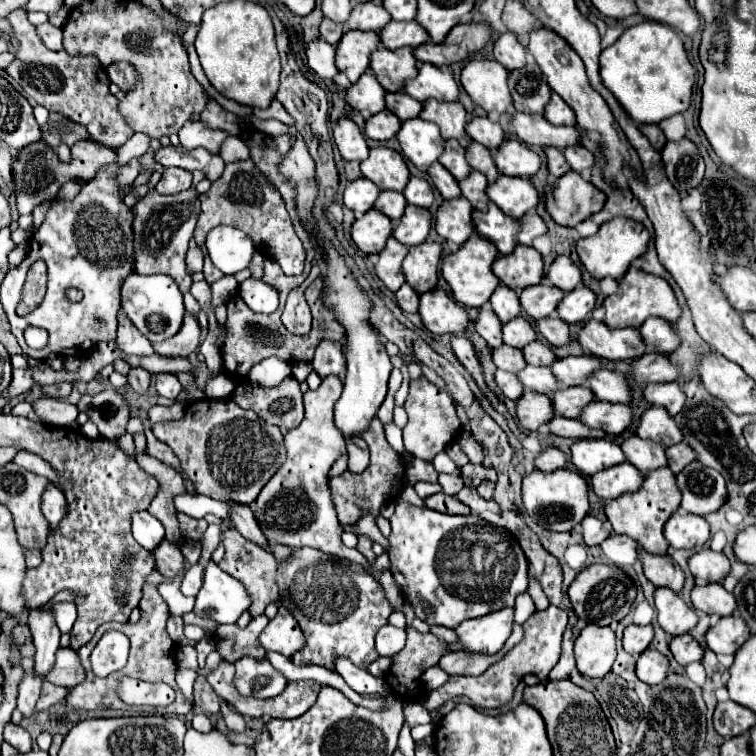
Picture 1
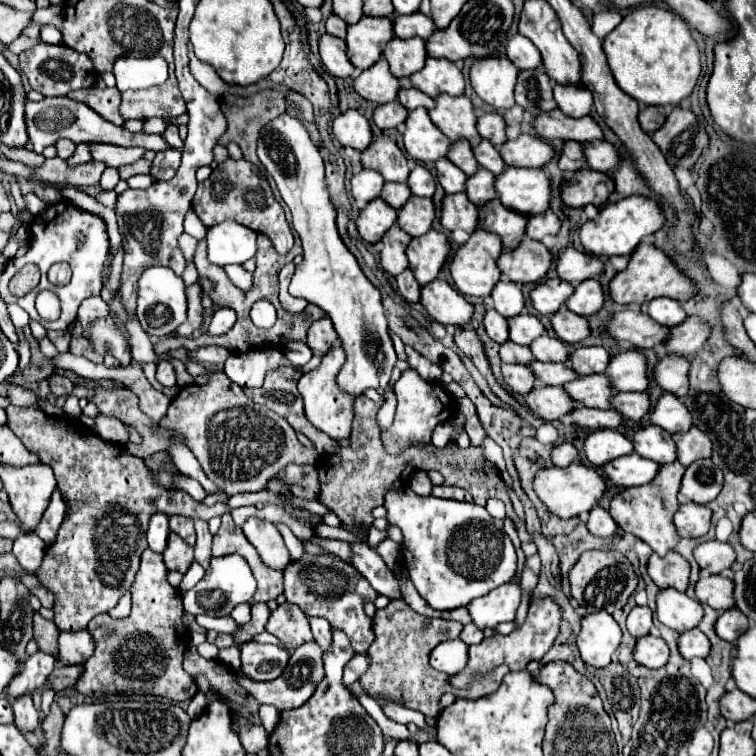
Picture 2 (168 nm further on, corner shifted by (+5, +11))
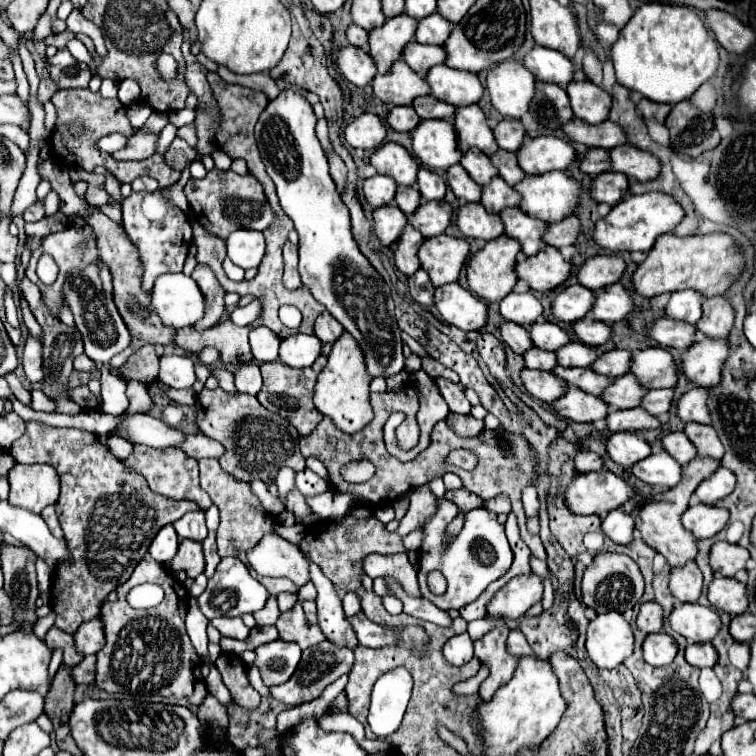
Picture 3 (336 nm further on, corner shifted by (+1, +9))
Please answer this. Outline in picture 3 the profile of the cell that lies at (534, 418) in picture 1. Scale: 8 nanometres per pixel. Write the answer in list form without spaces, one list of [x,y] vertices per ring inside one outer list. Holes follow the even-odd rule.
[[[570,387],[564,397],[552,403],[552,407],[560,417],[566,417],[568,421],[578,421],[578,423],[592,423],[598,419],[606,419],[610,409],[604,399],[584,393],[578,387]]]

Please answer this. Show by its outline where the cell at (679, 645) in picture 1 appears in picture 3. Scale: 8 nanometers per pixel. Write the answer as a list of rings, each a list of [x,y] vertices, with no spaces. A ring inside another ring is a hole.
[[[698,643],[686,647],[686,661],[698,669],[714,667],[718,661],[718,653],[714,651],[712,643]]]

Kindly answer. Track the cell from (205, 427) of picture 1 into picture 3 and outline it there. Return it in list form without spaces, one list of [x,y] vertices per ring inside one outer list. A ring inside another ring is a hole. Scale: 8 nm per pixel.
[[[202,389],[196,397],[196,421],[204,435],[220,441],[226,447],[226,453],[220,457],[224,471],[234,475],[240,481],[260,479],[270,485],[270,471],[280,467],[292,467],[294,471],[306,469],[306,459],[298,447],[298,431],[280,415],[268,411],[258,403],[254,395],[238,393],[230,395],[224,389]]]

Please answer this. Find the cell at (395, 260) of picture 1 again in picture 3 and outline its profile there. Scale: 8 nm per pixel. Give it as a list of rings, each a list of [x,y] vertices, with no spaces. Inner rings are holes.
[[[406,225],[402,237],[396,241],[394,245],[394,261],[398,271],[402,271],[404,275],[414,275],[420,269],[420,261],[418,261],[418,247],[424,241],[424,235],[414,229],[412,225]]]

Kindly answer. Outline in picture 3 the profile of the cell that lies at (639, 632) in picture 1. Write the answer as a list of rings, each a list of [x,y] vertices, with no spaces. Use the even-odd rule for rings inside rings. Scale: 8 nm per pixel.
[[[656,601],[644,603],[640,607],[640,613],[638,613],[640,631],[644,631],[646,635],[648,633],[658,633],[658,631],[662,631],[662,623],[664,623],[664,611]]]

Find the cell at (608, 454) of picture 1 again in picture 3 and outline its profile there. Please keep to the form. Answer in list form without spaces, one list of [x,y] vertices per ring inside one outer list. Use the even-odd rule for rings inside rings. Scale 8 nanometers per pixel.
[[[614,433],[608,439],[606,447],[608,455],[622,467],[632,467],[634,463],[646,459],[652,453],[650,445],[644,439],[640,439],[636,433]]]

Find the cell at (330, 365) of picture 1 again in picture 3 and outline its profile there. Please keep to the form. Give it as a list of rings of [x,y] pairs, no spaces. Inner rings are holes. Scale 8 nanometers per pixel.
[[[324,311],[324,313],[316,319],[314,333],[316,333],[324,343],[334,343],[344,331],[342,331],[342,325],[340,325],[328,311]]]

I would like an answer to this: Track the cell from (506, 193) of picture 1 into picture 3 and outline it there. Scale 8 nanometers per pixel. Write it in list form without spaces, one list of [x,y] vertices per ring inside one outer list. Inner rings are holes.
[[[550,171],[544,175],[528,175],[514,185],[522,195],[520,209],[546,223],[558,223],[574,213],[580,203],[580,183],[564,171]]]

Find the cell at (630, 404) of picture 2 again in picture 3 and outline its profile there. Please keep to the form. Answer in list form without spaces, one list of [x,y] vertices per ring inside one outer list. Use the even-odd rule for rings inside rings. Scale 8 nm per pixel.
[[[652,389],[646,393],[646,397],[642,399],[642,407],[650,413],[650,415],[664,415],[670,411],[670,405],[672,405],[672,399],[674,399],[674,389]]]

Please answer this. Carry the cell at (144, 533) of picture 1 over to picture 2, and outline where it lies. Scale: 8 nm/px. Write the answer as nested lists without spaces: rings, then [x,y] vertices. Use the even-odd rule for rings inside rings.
[[[154,513],[154,515],[150,517],[148,531],[146,531],[150,549],[156,551],[156,553],[162,553],[164,547],[166,547],[168,533],[170,533],[170,529],[168,529],[168,515],[164,515],[164,513]]]

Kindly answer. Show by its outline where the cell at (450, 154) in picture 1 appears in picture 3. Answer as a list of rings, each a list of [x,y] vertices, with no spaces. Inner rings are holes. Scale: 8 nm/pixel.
[[[470,149],[462,157],[460,165],[468,171],[468,175],[472,175],[478,185],[486,185],[490,183],[490,179],[494,179],[494,175],[498,175],[498,169],[490,163],[490,157],[478,149]]]

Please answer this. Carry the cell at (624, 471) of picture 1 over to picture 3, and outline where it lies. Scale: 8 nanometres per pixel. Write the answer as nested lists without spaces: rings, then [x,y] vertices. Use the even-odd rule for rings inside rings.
[[[664,449],[638,461],[632,467],[632,473],[650,485],[662,485],[662,487],[674,487],[682,479],[682,465],[670,457]]]

